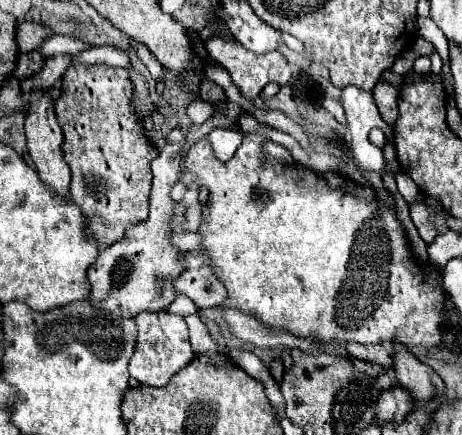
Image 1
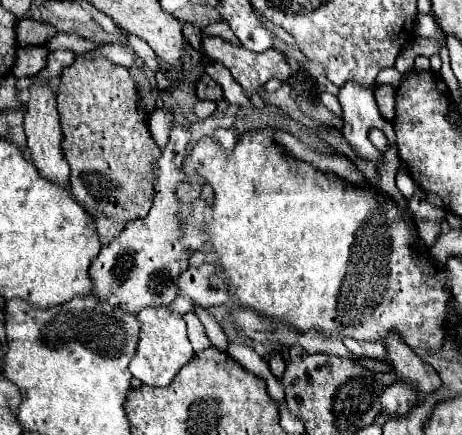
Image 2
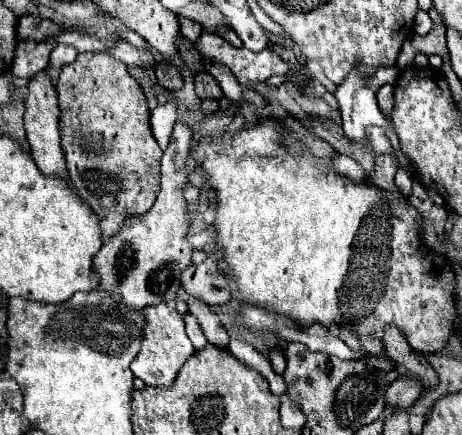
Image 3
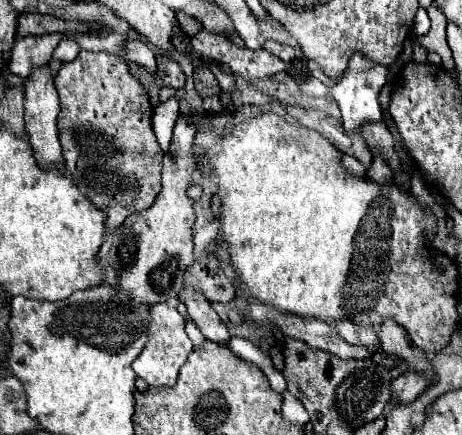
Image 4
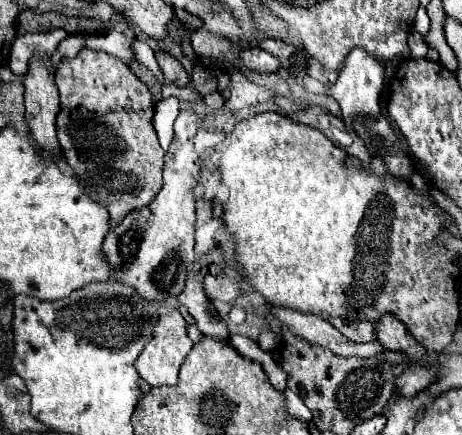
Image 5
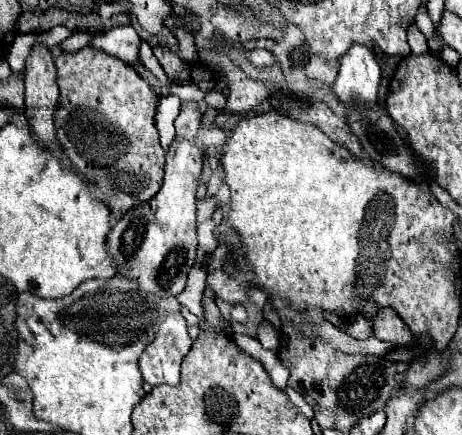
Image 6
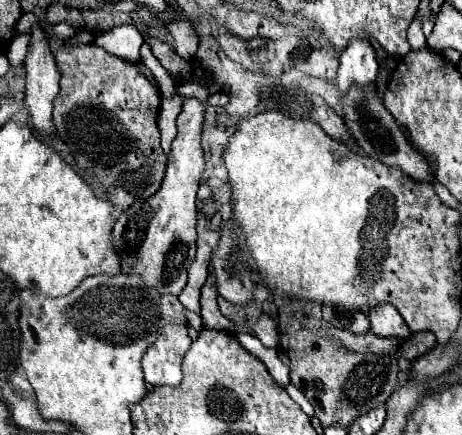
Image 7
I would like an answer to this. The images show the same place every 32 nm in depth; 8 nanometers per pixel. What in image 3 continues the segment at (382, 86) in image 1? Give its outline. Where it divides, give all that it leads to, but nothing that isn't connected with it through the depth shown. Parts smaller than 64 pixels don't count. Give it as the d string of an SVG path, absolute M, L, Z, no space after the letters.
M380 88L378 90L378 106L384 114L390 114L390 110L392 110L392 104L394 104L392 94L394 94L392 88Z

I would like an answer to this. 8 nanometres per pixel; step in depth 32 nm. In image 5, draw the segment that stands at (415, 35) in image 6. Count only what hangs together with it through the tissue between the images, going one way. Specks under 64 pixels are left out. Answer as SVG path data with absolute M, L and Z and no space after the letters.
M410 38L408 46L410 46L410 56L412 58L424 58L426 52L428 52L428 46L422 38Z

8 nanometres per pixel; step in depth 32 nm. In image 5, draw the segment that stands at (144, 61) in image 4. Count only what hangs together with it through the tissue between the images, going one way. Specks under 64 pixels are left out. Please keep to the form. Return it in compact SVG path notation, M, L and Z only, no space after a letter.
M134 44L134 52L136 52L136 60L138 60L140 64L144 64L148 70L152 70L152 72L154 72L154 76L164 84L162 70L160 70L160 66L158 66L156 58L154 58L152 48L150 48L148 44Z

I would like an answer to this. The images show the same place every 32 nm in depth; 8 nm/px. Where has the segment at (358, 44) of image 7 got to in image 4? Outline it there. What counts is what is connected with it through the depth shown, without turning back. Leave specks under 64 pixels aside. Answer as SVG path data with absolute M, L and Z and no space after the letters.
M360 52L352 54L348 72L344 72L344 76L340 76L336 86L330 88L330 96L340 106L342 124L348 134L360 134L360 126L364 126L368 122L384 122L388 128L395 128L393 123L383 121L384 114L378 104L378 94L380 94L382 86L386 84L386 80L388 80L388 68L384 68L380 64L368 64L368 60L364 60L364 56L360 56Z

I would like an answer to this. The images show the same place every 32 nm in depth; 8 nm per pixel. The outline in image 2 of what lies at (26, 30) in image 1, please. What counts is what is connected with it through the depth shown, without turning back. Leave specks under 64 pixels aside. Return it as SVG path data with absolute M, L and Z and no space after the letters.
M22 18L16 28L16 36L18 36L20 46L38 46L56 34L58 34L58 30L52 24L32 20L32 18Z

